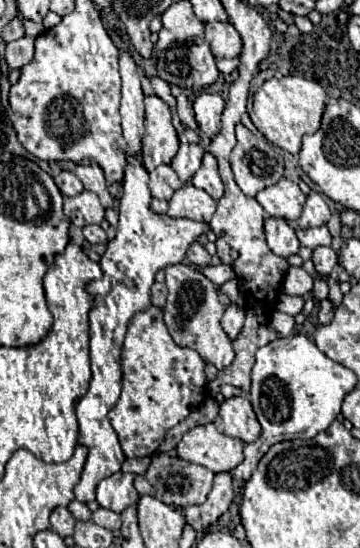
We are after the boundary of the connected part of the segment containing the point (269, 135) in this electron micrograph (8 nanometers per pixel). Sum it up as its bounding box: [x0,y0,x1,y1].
[251,74,327,154]

